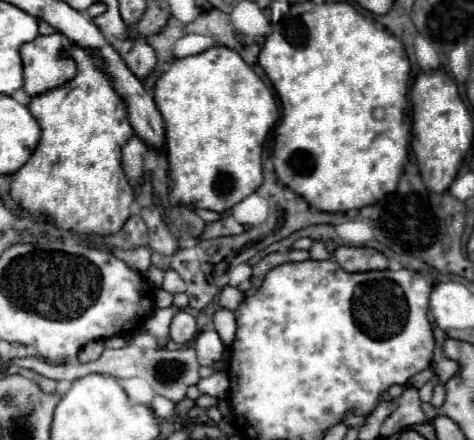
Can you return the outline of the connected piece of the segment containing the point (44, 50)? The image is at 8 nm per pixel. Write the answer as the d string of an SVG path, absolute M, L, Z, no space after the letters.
M61 34L37 36L33 42L21 46L21 60L25 72L25 92L29 96L63 86L75 74L73 60L59 60L59 50L65 48L65 38Z

